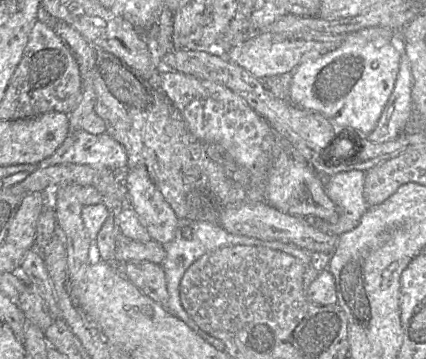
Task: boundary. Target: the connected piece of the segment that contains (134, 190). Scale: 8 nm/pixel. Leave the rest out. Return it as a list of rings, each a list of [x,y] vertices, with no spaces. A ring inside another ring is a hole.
[[[145,166],[129,169],[124,183],[131,206],[151,240],[166,244],[173,240],[180,218],[167,202]]]

